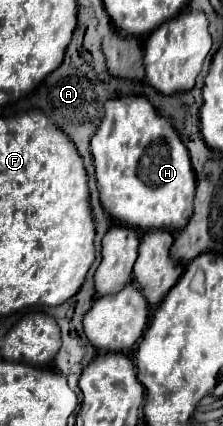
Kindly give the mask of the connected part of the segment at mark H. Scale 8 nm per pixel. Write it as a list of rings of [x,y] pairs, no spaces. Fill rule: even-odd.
[[[127,94],[109,100],[105,104],[105,118],[101,122],[101,128],[97,128],[93,140],[91,140],[91,152],[93,152],[93,164],[99,184],[99,196],[103,208],[121,224],[137,226],[145,230],[155,228],[169,228],[169,230],[181,230],[189,222],[193,214],[193,196],[195,196],[195,184],[197,176],[189,160],[189,152],[179,138],[179,132],[175,130],[169,116],[163,116],[145,96]]]

